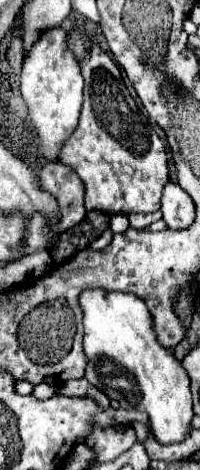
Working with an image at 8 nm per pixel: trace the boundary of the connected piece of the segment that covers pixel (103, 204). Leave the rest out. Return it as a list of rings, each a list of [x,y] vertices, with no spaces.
[[[89,37],[87,41],[91,43],[87,47],[87,59],[81,61],[81,73],[85,79],[85,101],[79,117],[77,129],[71,133],[71,137],[65,141],[65,145],[59,151],[57,161],[71,167],[79,179],[85,185],[85,207],[91,211],[107,211],[107,213],[121,213],[121,215],[131,215],[131,213],[153,213],[161,207],[161,195],[163,187],[167,185],[167,153],[165,145],[151,127],[149,119],[145,113],[139,111],[135,99],[129,95],[121,71],[115,65],[115,61]]]

